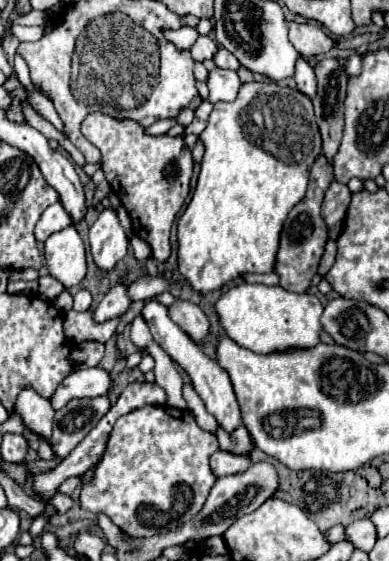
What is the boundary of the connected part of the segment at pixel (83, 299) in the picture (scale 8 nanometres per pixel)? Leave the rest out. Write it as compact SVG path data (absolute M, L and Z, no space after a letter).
M78 289L74 293L74 311L88 311L92 305L92 295L88 289Z

